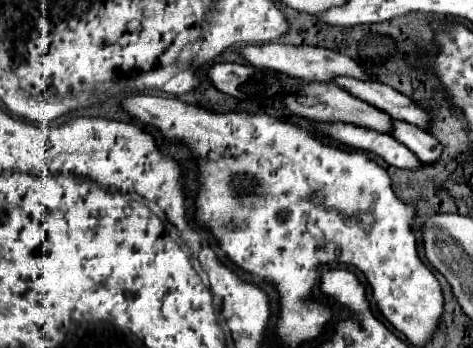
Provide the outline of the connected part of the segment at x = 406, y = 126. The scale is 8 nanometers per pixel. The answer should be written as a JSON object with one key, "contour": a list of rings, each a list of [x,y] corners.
{"contour":[[[392,118],[390,136],[394,136],[398,142],[402,142],[406,148],[410,148],[420,158],[420,162],[432,164],[432,160],[440,158],[440,142],[430,132],[426,132],[410,122]]]}

